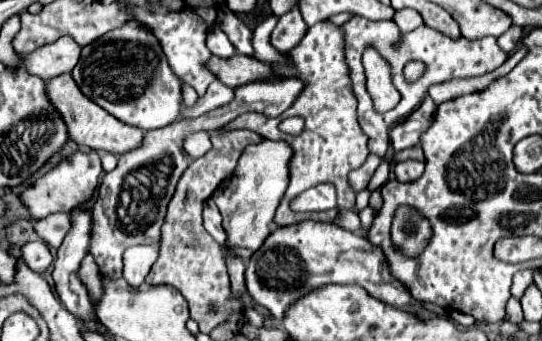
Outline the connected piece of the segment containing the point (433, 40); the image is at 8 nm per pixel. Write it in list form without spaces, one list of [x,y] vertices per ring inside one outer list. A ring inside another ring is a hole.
[[[353,16],[347,24],[343,24],[345,30],[345,58],[347,64],[351,68],[351,82],[353,82],[353,92],[359,100],[359,108],[357,108],[357,118],[359,118],[359,126],[365,132],[365,136],[369,138],[369,152],[377,154],[377,156],[385,156],[387,148],[389,148],[389,140],[387,140],[387,132],[389,128],[399,122],[401,118],[409,116],[423,100],[423,96],[427,94],[427,88],[451,78],[475,78],[475,76],[483,76],[487,72],[493,72],[495,68],[499,68],[509,54],[503,52],[497,44],[497,40],[493,36],[481,38],[481,40],[467,40],[467,38],[459,38],[459,40],[451,40],[449,36],[427,28],[427,26],[419,26],[417,30],[411,30],[407,34],[401,34],[397,24],[393,20],[383,20],[383,22],[373,22],[373,20],[365,20],[363,16]],[[363,46],[375,46],[381,56],[385,60],[389,60],[391,70],[393,70],[393,84],[395,88],[401,92],[401,102],[385,114],[375,114],[373,106],[371,106],[371,98],[365,90],[365,82],[363,82],[363,64],[361,64],[361,54],[363,54]],[[409,62],[423,62],[425,64],[425,72],[419,80],[409,82],[403,76],[403,66],[407,66]]]

